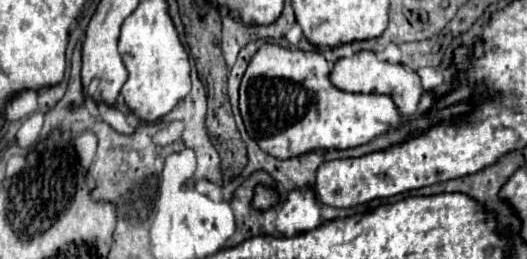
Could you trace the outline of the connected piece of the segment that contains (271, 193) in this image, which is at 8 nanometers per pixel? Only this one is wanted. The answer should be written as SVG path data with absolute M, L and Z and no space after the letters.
M258 186L256 188L256 194L254 194L254 200L252 200L252 206L258 208L258 210L266 210L270 206L274 206L276 202L280 202L282 196L278 194L276 188L266 188L266 186Z

